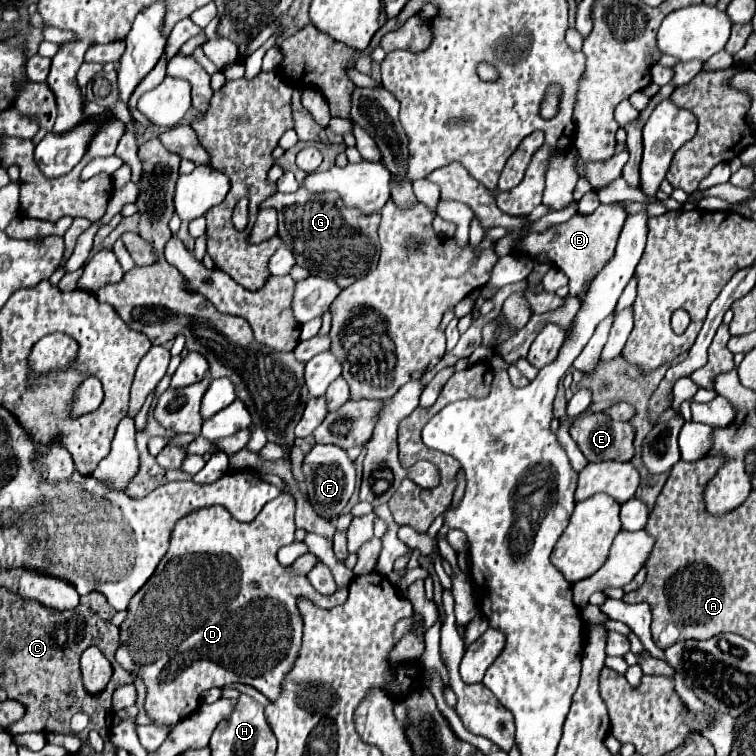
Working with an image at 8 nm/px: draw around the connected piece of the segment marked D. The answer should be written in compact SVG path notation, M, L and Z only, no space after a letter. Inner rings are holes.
M280 494L278 498L274 498L272 502L268 502L262 512L248 524L244 522L238 522L236 518L232 518L228 514L228 510L224 510L222 506L210 506L210 508L202 508L202 510L196 510L188 516L184 516L174 532L172 532L172 538L170 538L170 548L168 548L168 554L162 558L162 562L158 564L154 576L146 582L146 586L142 586L142 590L132 598L130 606L128 606L128 618L124 620L124 624L120 626L120 648L116 652L116 660L118 664L122 664L122 668L126 668L128 672L140 676L144 682L146 682L146 688L148 688L148 698L146 698L146 712L148 716L156 722L156 724L170 724L174 726L180 718L186 718L186 714L192 714L196 708L198 708L198 694L206 688L224 688L226 684L234 684L234 682L240 682L240 684L248 684L252 688L256 688L258 692L262 692L268 700L276 700L280 696L280 682L284 680L284 676L288 674L288 670L292 668L296 656L298 656L298 650L300 650L300 640L302 640L302 616L300 612L296 610L296 598L298 596L304 596L308 600L312 600L316 606L320 608L334 608L334 606L340 606L346 602L348 598L348 586L344 588L338 588L336 594L332 596L322 596L314 590L314 586L310 584L310 580L306 576L300 576L296 574L290 566L282 566L278 560L276 560L276 552L278 548L286 546L286 544L292 544L294 542L294 532L296 532L296 526L294 526L294 498L290 494Z

